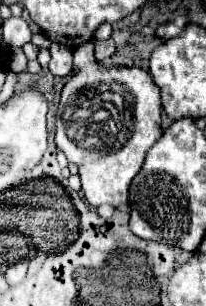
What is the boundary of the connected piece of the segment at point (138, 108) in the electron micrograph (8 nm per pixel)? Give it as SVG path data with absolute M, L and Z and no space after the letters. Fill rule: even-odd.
M87 41L73 51L73 73L69 75L57 109L57 133L55 143L67 155L67 159L79 165L81 189L89 205L125 205L129 197L129 185L143 167L147 151L155 145L155 139L163 135L161 129L161 91L153 77L139 67L105 67L95 57L95 41Z

